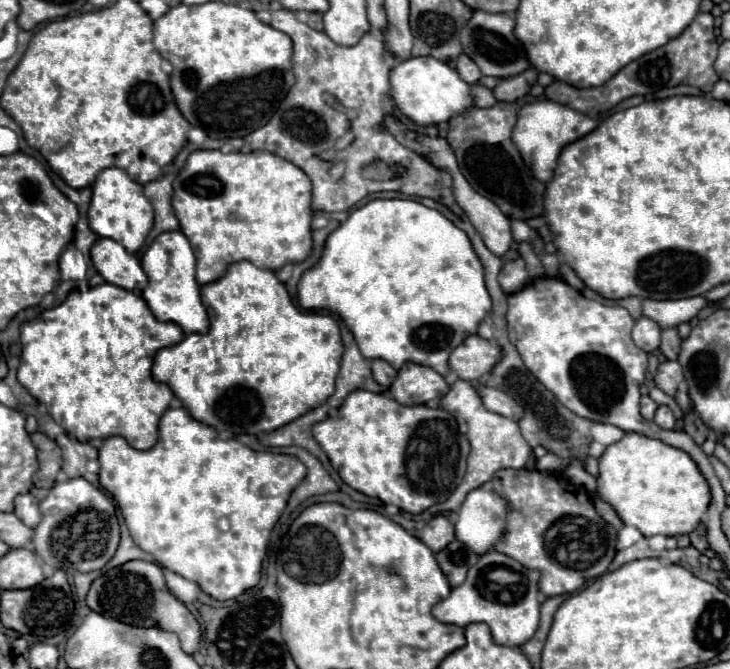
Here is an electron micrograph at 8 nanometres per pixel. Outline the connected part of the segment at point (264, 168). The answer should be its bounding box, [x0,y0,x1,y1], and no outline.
[173,150,311,284]

